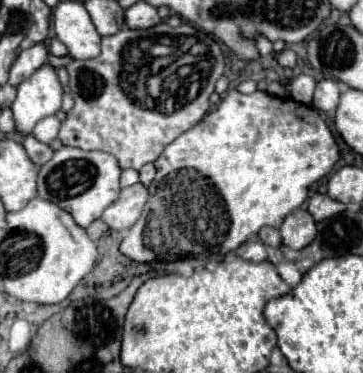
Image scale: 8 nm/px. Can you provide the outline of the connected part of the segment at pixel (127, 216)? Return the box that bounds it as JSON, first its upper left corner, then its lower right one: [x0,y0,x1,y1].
[102,184,148,230]

